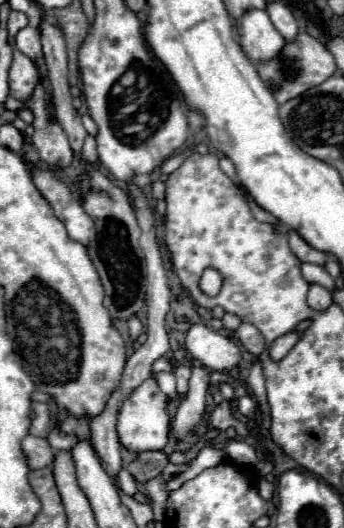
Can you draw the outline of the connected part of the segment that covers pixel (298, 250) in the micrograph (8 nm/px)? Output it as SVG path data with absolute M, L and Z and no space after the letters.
M292 230L288 232L288 244L290 250L298 256L298 260L302 262L312 262L312 264L324 264L326 262L326 254L320 250L314 250L310 244L306 244L300 236L296 236Z

